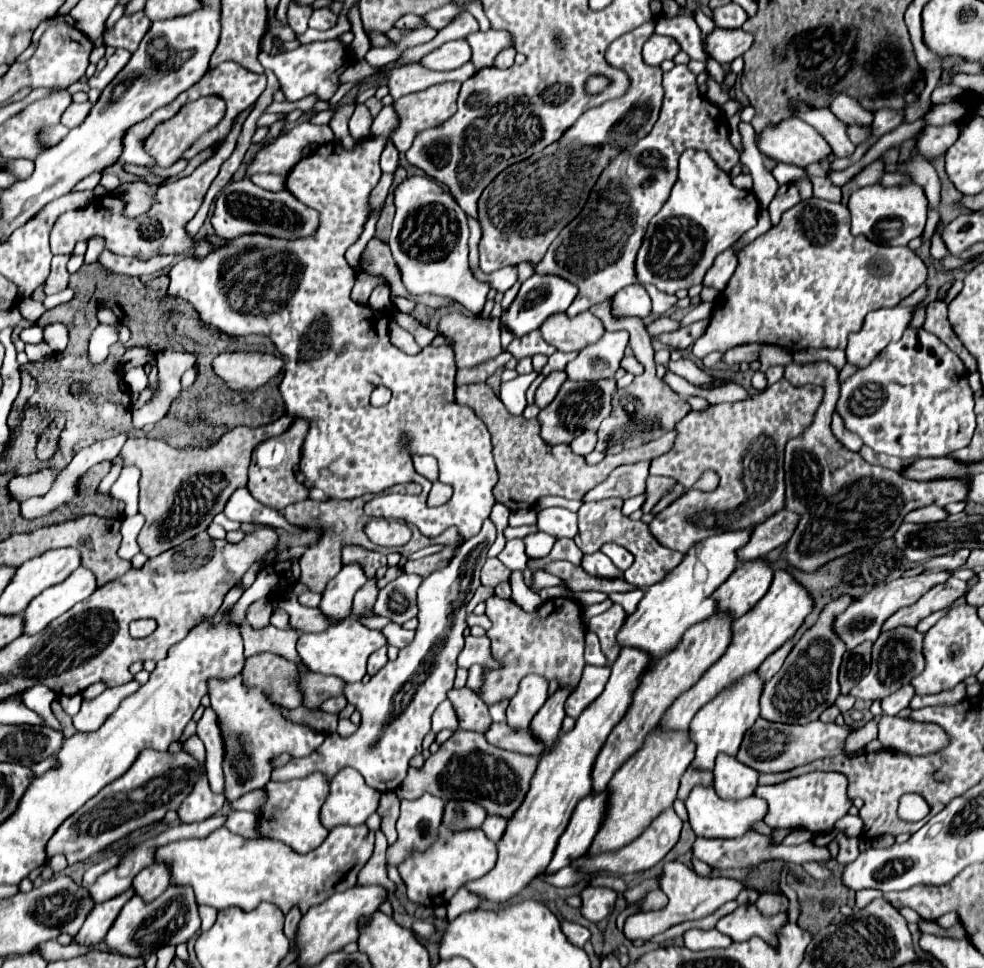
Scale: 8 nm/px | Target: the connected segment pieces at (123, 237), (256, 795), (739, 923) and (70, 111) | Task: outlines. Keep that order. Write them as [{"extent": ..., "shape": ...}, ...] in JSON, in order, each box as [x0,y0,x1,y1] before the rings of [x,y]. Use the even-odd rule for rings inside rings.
[{"extent":[50,105,253,258],"shape":[[[251,105],[234,119],[232,129],[226,137],[224,144],[218,148],[216,156],[212,156],[210,160],[206,160],[204,164],[200,164],[190,176],[178,178],[178,180],[168,180],[164,186],[160,186],[154,194],[154,202],[150,206],[150,210],[146,214],[128,218],[124,214],[124,206],[126,202],[116,196],[116,194],[104,194],[104,196],[96,196],[94,202],[86,208],[74,210],[74,212],[66,212],[62,214],[50,234],[50,248],[52,254],[72,254],[74,244],[78,240],[90,240],[94,236],[104,240],[104,248],[114,252],[114,254],[122,254],[122,256],[136,256],[136,258],[154,258],[154,256],[162,256],[162,254],[182,254],[188,252],[188,256],[196,256],[196,258],[204,258],[210,250],[214,250],[214,246],[206,240],[194,242],[188,234],[186,234],[186,223],[194,217],[206,190],[210,188],[212,180],[218,176],[218,170],[222,166],[222,162],[226,162],[232,154],[238,136],[241,132],[242,124],[253,110]]]},{"extent":[230,790,264,812],"shape":[[[254,790],[254,792],[248,792],[248,794],[244,794],[242,798],[230,802],[230,808],[232,808],[232,810],[258,812],[260,806],[262,806],[262,800],[264,800],[264,790]]]},{"extent":[716,904,788,946],"shape":[[[754,904],[738,906],[732,914],[724,916],[718,920],[716,930],[730,936],[732,942],[742,942],[752,936],[760,936],[766,940],[768,946],[778,944],[778,930],[786,926],[788,916],[784,914],[774,914],[774,916],[764,916]]]},{"extent":[62,101,92,128],"shape":[[[89,101],[72,103],[72,106],[66,108],[66,112],[62,114],[62,124],[66,128],[76,128],[84,121],[91,108],[92,104]]]}]

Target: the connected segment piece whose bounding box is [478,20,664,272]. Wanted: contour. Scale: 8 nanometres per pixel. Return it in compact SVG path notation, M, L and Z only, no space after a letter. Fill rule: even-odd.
M656 20L646 22L636 30L622 34L622 38L616 38L606 48L606 62L624 70L630 78L626 94L584 112L558 142L532 154L528 160L508 166L490 182L490 186L486 186L484 196L480 196L478 202L482 226L480 268L484 272L518 266L520 262L536 266L560 230L580 214L592 186L610 160L614 160L626 144L638 142L652 130L664 98L662 70L644 64L642 44L654 34L654 26Z

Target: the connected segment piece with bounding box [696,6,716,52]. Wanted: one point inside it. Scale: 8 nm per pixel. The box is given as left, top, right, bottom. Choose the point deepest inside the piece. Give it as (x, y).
(702, 20)

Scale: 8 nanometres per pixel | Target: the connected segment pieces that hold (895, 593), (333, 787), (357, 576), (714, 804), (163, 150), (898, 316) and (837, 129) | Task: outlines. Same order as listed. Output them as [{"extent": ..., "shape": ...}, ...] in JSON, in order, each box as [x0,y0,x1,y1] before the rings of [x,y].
[{"extent":[834,570,952,650],"shape":[[[942,570],[942,572],[928,572],[928,574],[920,574],[920,576],[910,576],[910,578],[898,578],[894,582],[874,586],[874,590],[860,596],[856,602],[852,602],[848,606],[848,610],[844,610],[842,614],[838,614],[834,618],[834,632],[838,634],[838,638],[842,638],[846,650],[854,650],[856,646],[860,646],[866,640],[874,642],[878,638],[878,634],[880,634],[880,628],[882,628],[884,620],[890,614],[894,614],[896,610],[900,610],[904,606],[914,604],[922,594],[926,594],[926,590],[930,590],[930,586],[942,584],[950,576],[952,576],[952,570]]]},{"extent":[322,768,380,830],"shape":[[[342,768],[330,782],[330,796],[322,806],[322,824],[330,830],[334,826],[360,826],[378,808],[380,794],[370,788],[364,778],[352,768]]]},{"extent":[318,564,368,622],"shape":[[[358,564],[344,566],[338,572],[338,576],[334,576],[326,584],[318,610],[322,610],[322,614],[330,616],[332,622],[346,620],[350,616],[350,606],[352,606],[352,598],[354,598],[356,590],[366,582],[368,582],[368,578],[364,576],[364,572]]]},{"extent":[686,786,766,838],"shape":[[[694,786],[686,798],[686,812],[688,822],[696,836],[704,838],[740,838],[746,830],[752,828],[754,822],[766,816],[766,802],[752,796],[746,800],[724,800],[720,798],[714,788],[708,786]]]},{"extent":[144,96,226,168],"shape":[[[206,96],[206,98],[196,100],[196,102],[186,104],[174,118],[162,122],[152,132],[152,136],[146,140],[146,146],[144,146],[146,152],[158,162],[158,166],[162,166],[162,168],[172,166],[174,162],[180,160],[182,152],[186,148],[190,148],[196,142],[196,138],[200,138],[200,134],[212,130],[224,118],[224,110],[226,110],[226,104],[220,98],[216,98],[216,96]]]},{"extent":[848,306,914,368],"shape":[[[894,306],[870,312],[862,330],[852,334],[848,340],[848,362],[858,368],[868,366],[880,350],[902,336],[912,320],[912,314],[914,306]]]},{"extent":[796,106,856,158],"shape":[[[800,106],[800,110],[796,110],[796,116],[802,118],[804,122],[808,122],[810,126],[814,126],[824,138],[826,142],[832,146],[832,152],[836,158],[846,158],[852,156],[856,150],[856,144],[850,142],[848,138],[848,130],[846,124],[840,122],[830,110],[814,110],[808,106]]]}]

